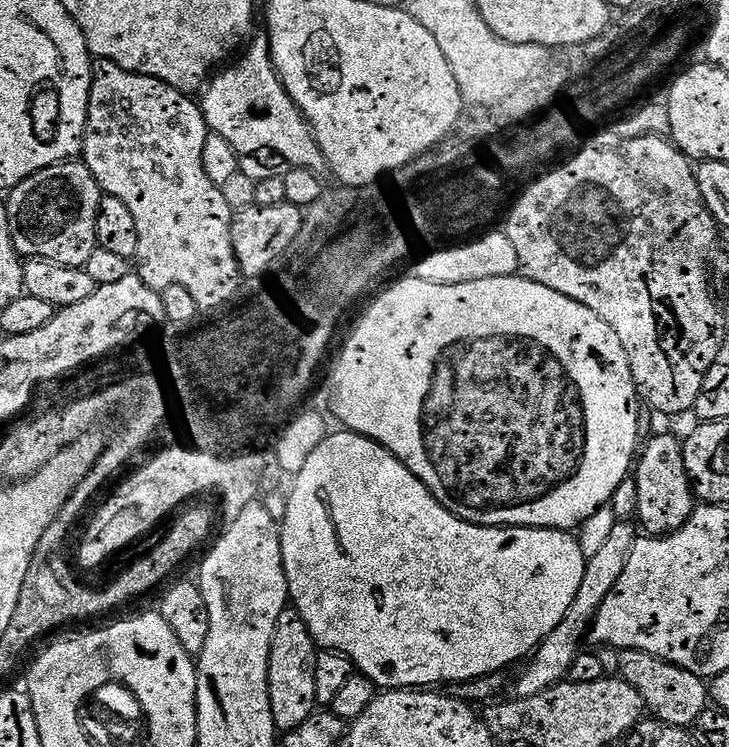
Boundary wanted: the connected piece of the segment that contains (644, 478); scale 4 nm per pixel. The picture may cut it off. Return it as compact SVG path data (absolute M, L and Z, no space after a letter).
M656 436L648 445L641 447L638 459L634 464L634 480L636 476L636 516L639 527L644 528L649 537L659 538L679 532L682 526L692 517L692 511L698 507L698 501L692 491L692 483L684 469L684 445L672 436Z

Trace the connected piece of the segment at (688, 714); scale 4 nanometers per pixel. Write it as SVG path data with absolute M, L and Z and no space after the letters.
M621 651L619 675L627 684L634 686L634 690L638 690L638 694L644 699L645 709L649 713L653 712L657 716L653 717L661 725L687 729L709 707L709 685L705 677L690 674L690 670L682 670L645 652Z

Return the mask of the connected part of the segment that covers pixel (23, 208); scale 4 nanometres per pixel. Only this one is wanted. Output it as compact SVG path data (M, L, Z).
M79 159L35 172L7 193L10 234L24 258L51 260L64 268L83 268L97 248L94 218L98 218L100 184Z

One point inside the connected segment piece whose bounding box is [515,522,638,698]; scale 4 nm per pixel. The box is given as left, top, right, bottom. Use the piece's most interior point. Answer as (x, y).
(551, 662)

